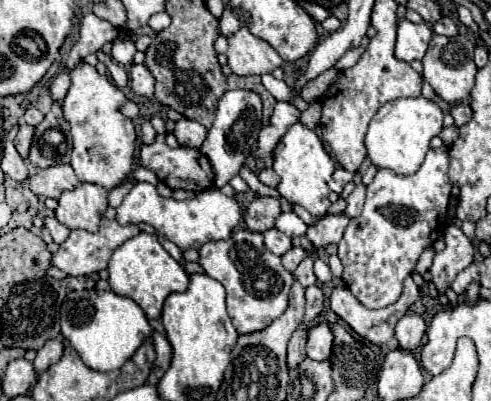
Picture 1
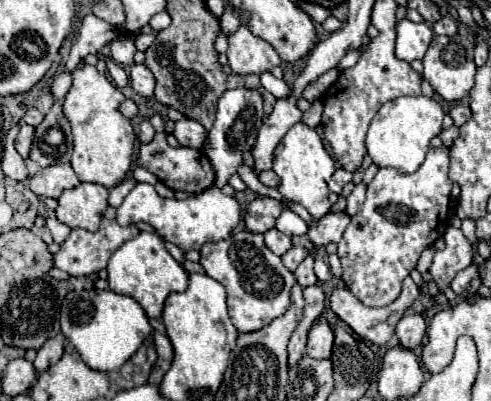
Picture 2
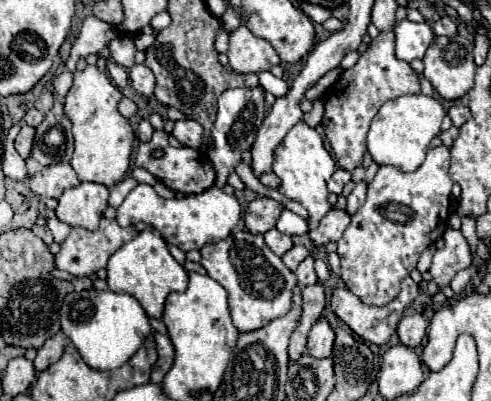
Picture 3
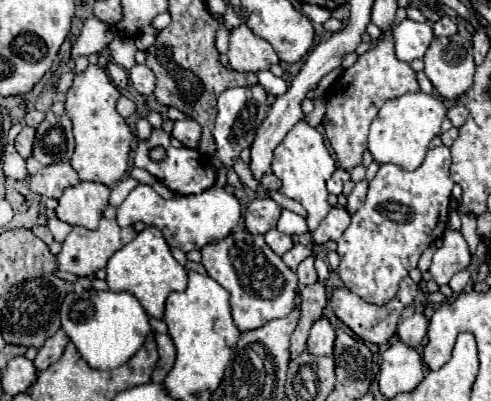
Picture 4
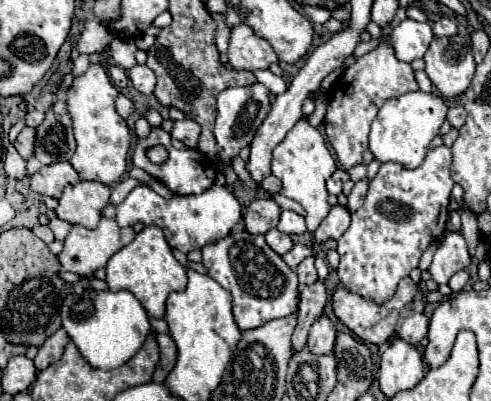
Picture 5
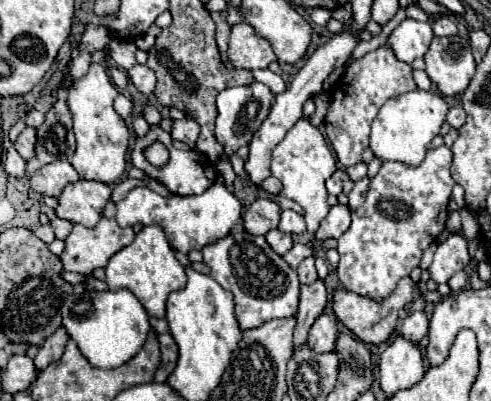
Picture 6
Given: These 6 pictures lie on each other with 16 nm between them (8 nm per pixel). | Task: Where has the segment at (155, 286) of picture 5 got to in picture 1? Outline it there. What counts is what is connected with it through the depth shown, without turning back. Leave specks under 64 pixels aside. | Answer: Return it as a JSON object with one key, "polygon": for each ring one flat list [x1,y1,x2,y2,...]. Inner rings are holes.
{"polygon":[[142,232,140,236,124,242,110,258,110,288,118,296,126,296,134,300,146,314,146,318,160,318,162,304,170,292,184,292,188,288,188,274,184,268,162,248,156,236]]}

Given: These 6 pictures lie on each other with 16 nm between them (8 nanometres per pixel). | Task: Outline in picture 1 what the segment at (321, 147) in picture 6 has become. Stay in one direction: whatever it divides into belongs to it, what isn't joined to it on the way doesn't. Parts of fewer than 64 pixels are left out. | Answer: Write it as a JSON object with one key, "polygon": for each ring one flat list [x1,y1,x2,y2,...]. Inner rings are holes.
{"polygon":[[300,122,292,124,292,128,288,128,288,132,284,134,284,140,280,140,280,144,276,144,274,170,280,176,280,184,276,186,280,196,284,196,290,204,298,204,298,206,306,208,314,216,326,214,326,210,330,206,328,180,334,174,336,166,332,162,332,158,328,156,328,152,324,150,322,140,316,136,314,130,306,128]]}

